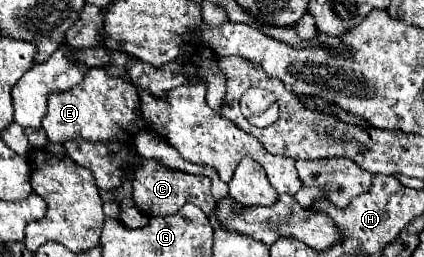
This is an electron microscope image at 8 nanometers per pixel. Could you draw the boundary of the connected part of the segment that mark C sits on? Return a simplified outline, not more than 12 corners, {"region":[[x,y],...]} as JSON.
{"region":[[155,159],[135,169],[133,201],[145,217],[193,203],[215,209],[211,179]]}

